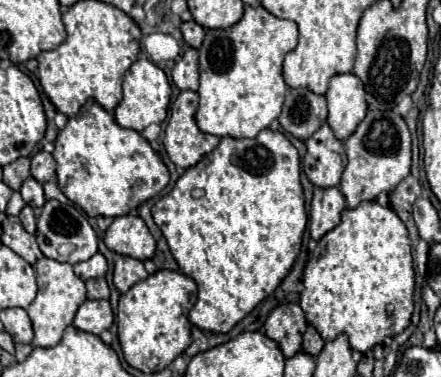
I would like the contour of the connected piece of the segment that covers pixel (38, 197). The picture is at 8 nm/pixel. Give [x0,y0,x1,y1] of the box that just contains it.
[20,177,46,207]

